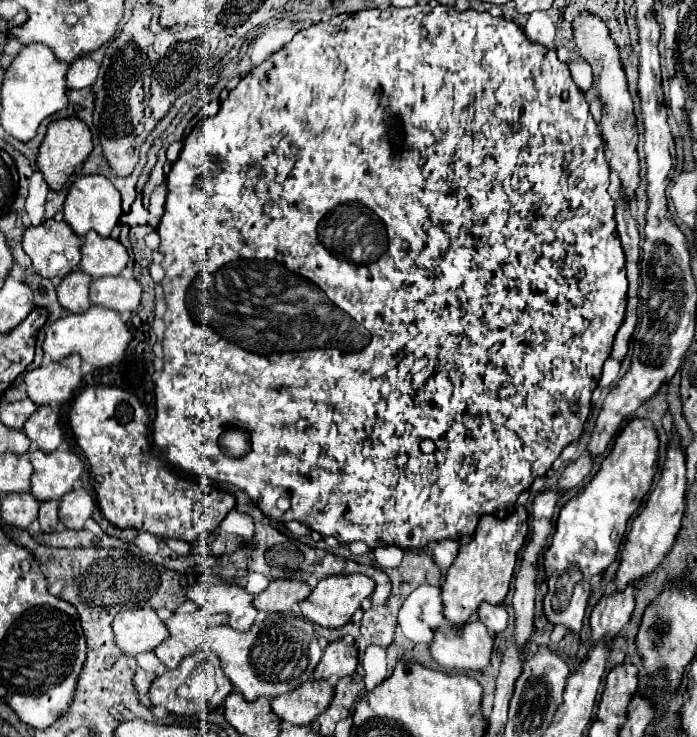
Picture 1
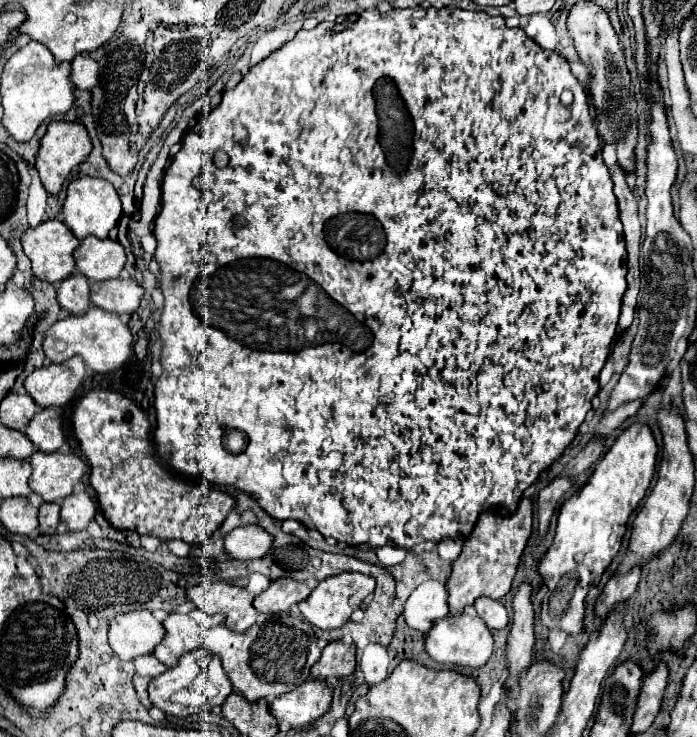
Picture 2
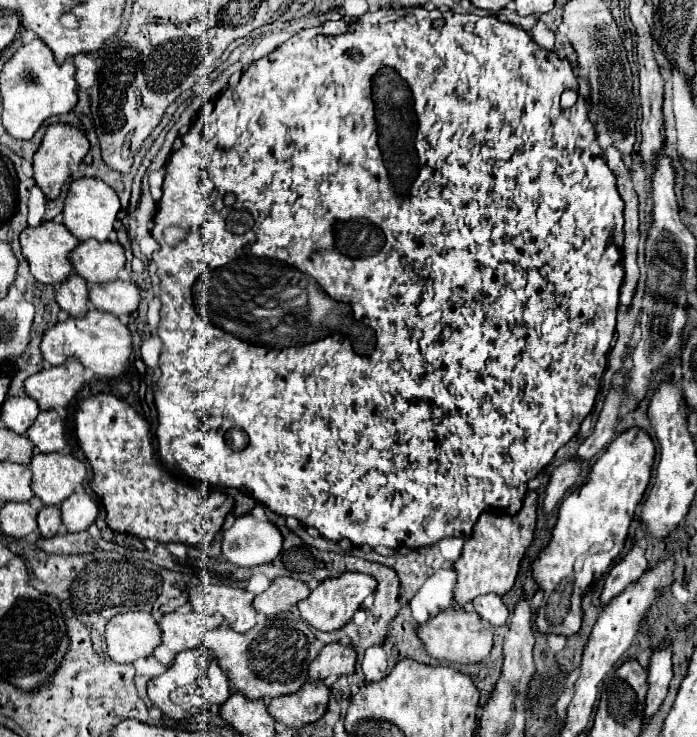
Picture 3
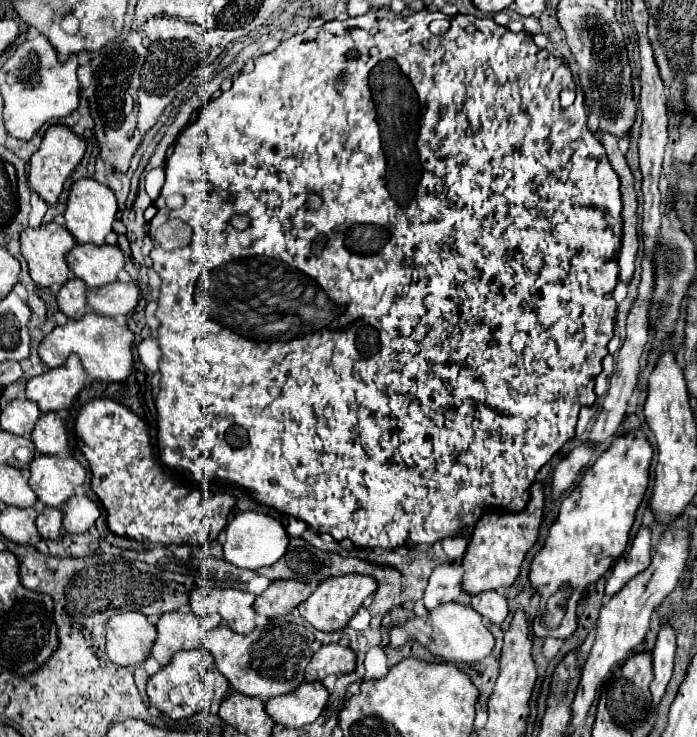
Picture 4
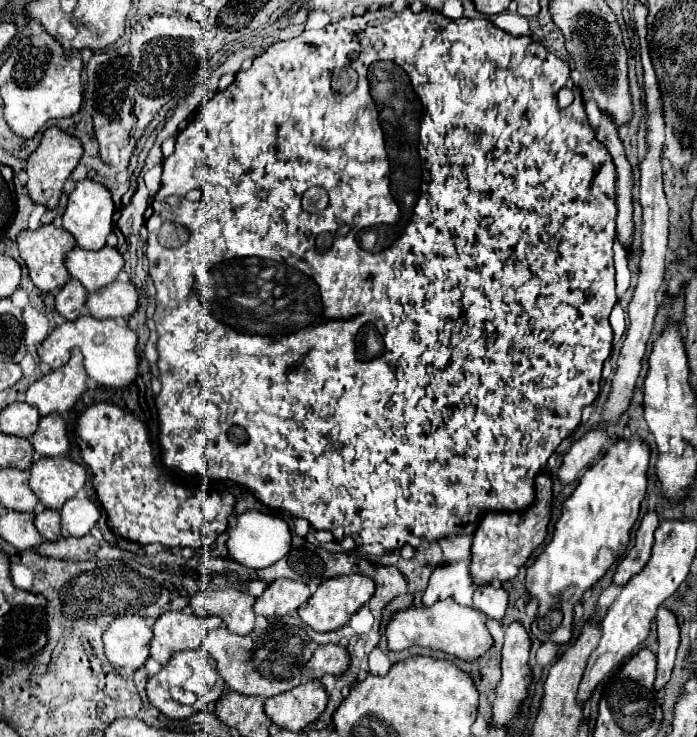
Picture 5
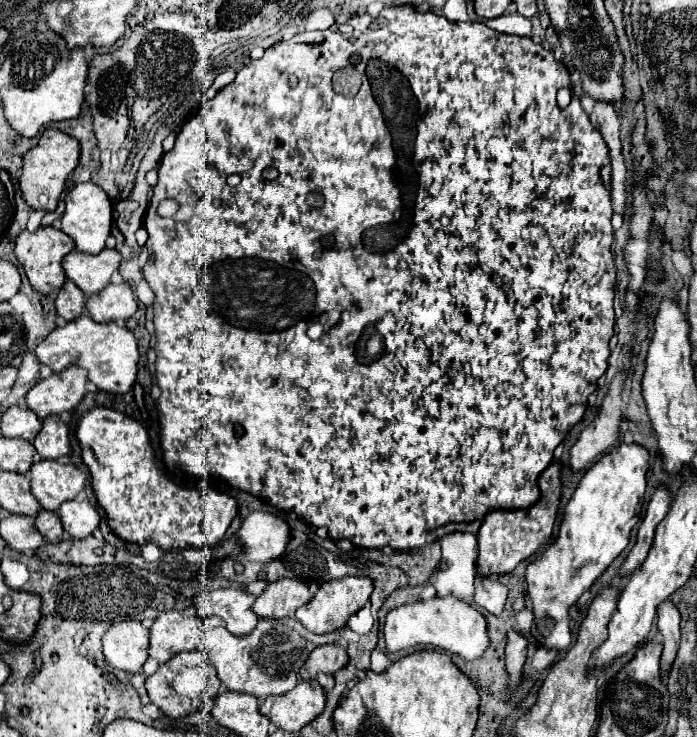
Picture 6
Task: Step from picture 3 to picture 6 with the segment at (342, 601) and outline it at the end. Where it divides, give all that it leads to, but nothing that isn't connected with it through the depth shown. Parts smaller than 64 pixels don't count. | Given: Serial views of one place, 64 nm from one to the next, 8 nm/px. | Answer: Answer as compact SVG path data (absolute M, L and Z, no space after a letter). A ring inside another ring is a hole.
M368 576L330 580L318 588L318 592L312 596L312 600L308 604L304 604L296 610L296 618L304 624L304 628L308 628L314 634L334 632L334 630L346 626L348 618L370 602L370 594L372 594L372 580Z

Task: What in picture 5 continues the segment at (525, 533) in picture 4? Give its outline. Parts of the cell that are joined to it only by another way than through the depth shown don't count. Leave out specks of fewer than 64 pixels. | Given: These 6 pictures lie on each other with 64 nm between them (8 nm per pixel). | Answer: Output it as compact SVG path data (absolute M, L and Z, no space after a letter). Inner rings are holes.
M548 472L536 478L536 500L522 512L488 512L472 538L472 564L470 574L476 584L490 584L492 580L512 580L518 568L530 558L530 554L546 540L548 522L552 516L552 476Z

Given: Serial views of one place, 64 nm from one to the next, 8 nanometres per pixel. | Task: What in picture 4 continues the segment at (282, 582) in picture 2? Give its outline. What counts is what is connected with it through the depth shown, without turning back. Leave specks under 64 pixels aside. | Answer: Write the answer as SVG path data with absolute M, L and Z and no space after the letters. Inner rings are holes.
M274 580L254 602L256 614L284 616L310 596L310 588L298 580Z

